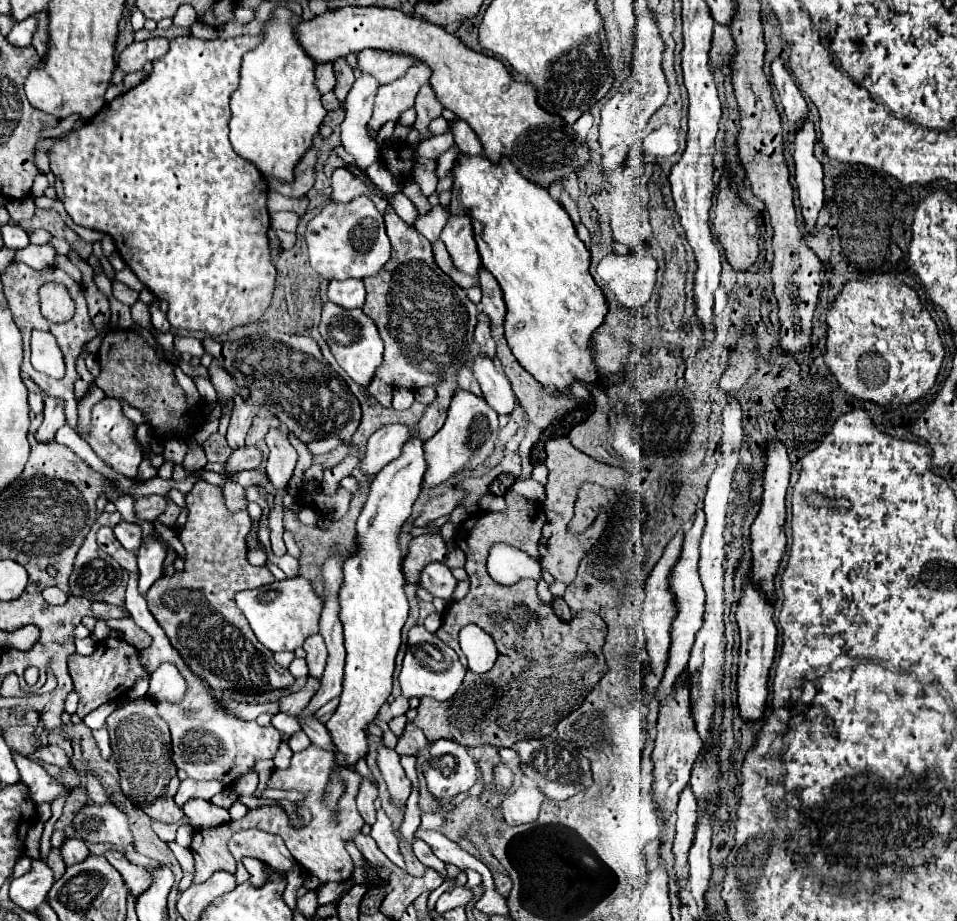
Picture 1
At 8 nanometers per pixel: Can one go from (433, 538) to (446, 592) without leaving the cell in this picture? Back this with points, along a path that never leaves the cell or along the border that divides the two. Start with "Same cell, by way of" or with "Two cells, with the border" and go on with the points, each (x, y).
Two cells, with the border (419, 584), (420, 573), (423, 571), (424, 567), (426, 567), (431, 562), (443, 562)

